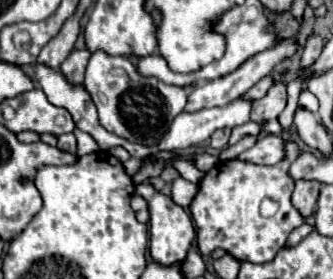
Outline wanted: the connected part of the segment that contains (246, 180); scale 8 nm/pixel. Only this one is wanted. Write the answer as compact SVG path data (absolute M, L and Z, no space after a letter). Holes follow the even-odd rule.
M287 157L281 163L271 165L271 167L231 159L231 161L217 163L211 171L205 173L205 177L199 183L199 193L195 195L195 199L189 205L189 211L191 211L191 215L195 215L195 223L197 223L197 229L199 229L199 249L201 249L203 255L211 255L213 249L219 247L219 249L225 249L231 257L235 257L239 261L267 263L275 257L275 253L285 245L289 233L293 229L297 229L299 225L303 225L303 221L305 221L303 215L291 205L293 179L287 175L289 165L291 165L291 157ZM263 199L271 199L279 205L279 209L273 217L263 217L259 213L259 207L261 207Z

